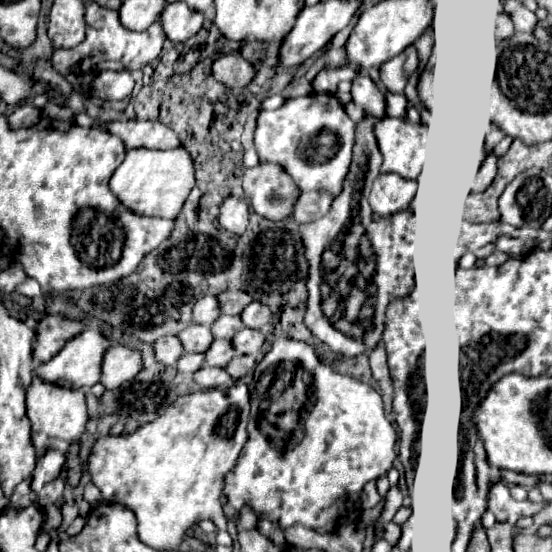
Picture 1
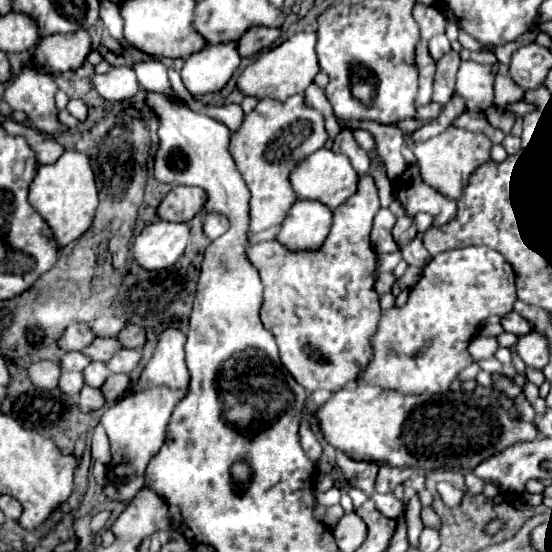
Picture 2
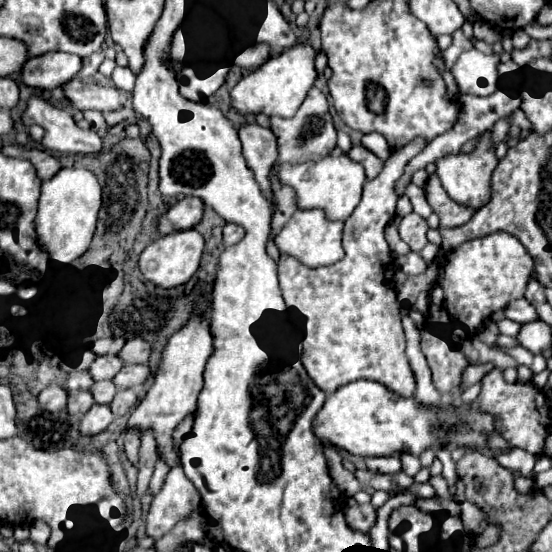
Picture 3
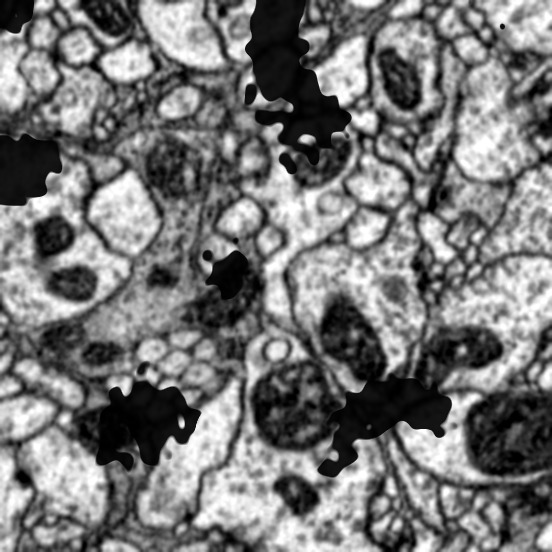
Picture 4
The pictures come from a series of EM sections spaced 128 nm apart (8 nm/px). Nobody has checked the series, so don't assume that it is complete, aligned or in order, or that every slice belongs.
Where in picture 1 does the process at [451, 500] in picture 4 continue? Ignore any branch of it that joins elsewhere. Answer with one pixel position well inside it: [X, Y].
[501, 503]

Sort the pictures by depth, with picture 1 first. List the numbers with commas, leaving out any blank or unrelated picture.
1, 4, 2, 3

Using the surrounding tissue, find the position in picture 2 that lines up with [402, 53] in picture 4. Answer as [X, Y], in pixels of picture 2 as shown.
[359, 41]

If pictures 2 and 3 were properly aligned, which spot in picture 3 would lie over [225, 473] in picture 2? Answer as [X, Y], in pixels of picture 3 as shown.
[254, 477]

